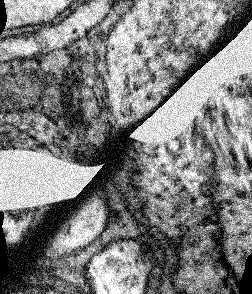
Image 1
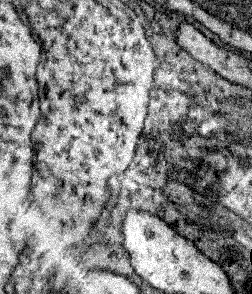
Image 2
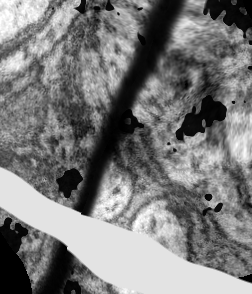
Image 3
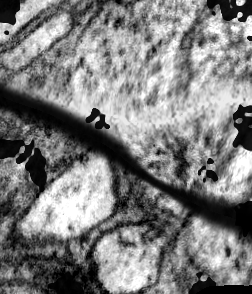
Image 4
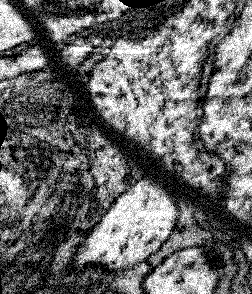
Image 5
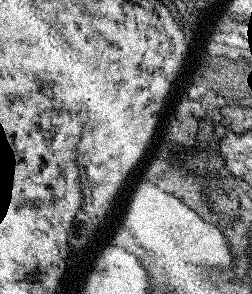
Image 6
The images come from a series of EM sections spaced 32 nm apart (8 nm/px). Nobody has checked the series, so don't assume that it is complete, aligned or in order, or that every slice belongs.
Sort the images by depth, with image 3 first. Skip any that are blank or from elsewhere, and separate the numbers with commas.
3, 5, 1, 4, 6, 2

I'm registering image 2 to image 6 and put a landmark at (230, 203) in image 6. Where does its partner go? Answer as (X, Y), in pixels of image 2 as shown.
(227, 238)

